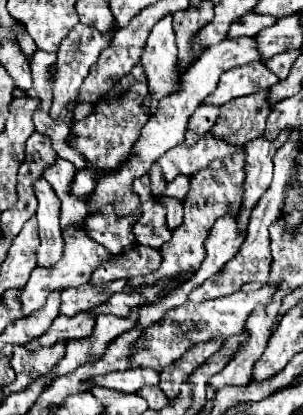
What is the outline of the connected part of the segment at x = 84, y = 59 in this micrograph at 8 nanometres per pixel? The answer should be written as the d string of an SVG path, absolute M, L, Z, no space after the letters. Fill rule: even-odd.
M117 24L111 26L111 30L107 32L99 32L93 26L77 26L69 36L63 38L59 52L57 52L57 70L59 74L55 76L55 86L53 86L53 106L51 106L51 118L57 118L63 110L63 106L67 106L67 102L75 102L79 86L83 84L83 78L87 76L87 70L91 64L97 62L101 50L105 50L113 38L113 34L117 32Z

